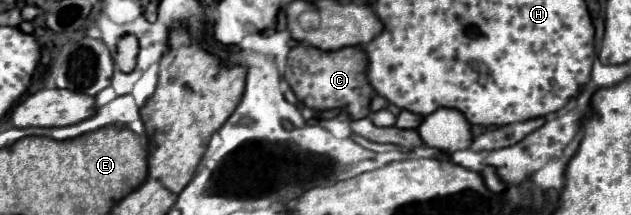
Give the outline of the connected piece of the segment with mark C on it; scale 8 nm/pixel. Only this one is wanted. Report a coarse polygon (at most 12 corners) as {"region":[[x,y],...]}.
{"region":[[362,47],[288,53],[286,81],[306,107],[370,115]]}

